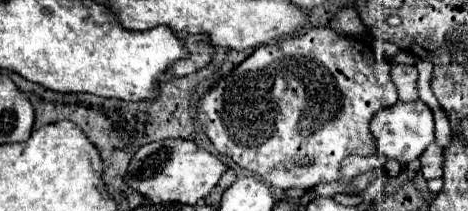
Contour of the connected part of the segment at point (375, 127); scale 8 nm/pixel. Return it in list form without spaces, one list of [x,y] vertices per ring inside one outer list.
[[[419,99],[411,103],[395,103],[373,117],[371,133],[377,139],[377,151],[381,155],[385,155],[387,159],[399,159],[403,165],[407,165],[409,161],[417,159],[429,143],[435,141],[433,111]]]

